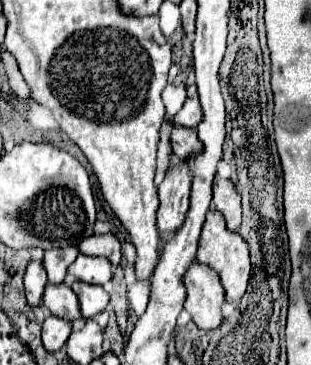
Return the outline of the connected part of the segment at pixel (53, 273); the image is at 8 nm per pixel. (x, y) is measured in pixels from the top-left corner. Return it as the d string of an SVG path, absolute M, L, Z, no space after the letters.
M73 245L45 251L43 267L45 267L45 271L47 271L49 283L53 283L53 285L65 283L67 269L69 269L69 265L73 263L73 259L77 259L77 255L79 255L79 249L73 247Z

